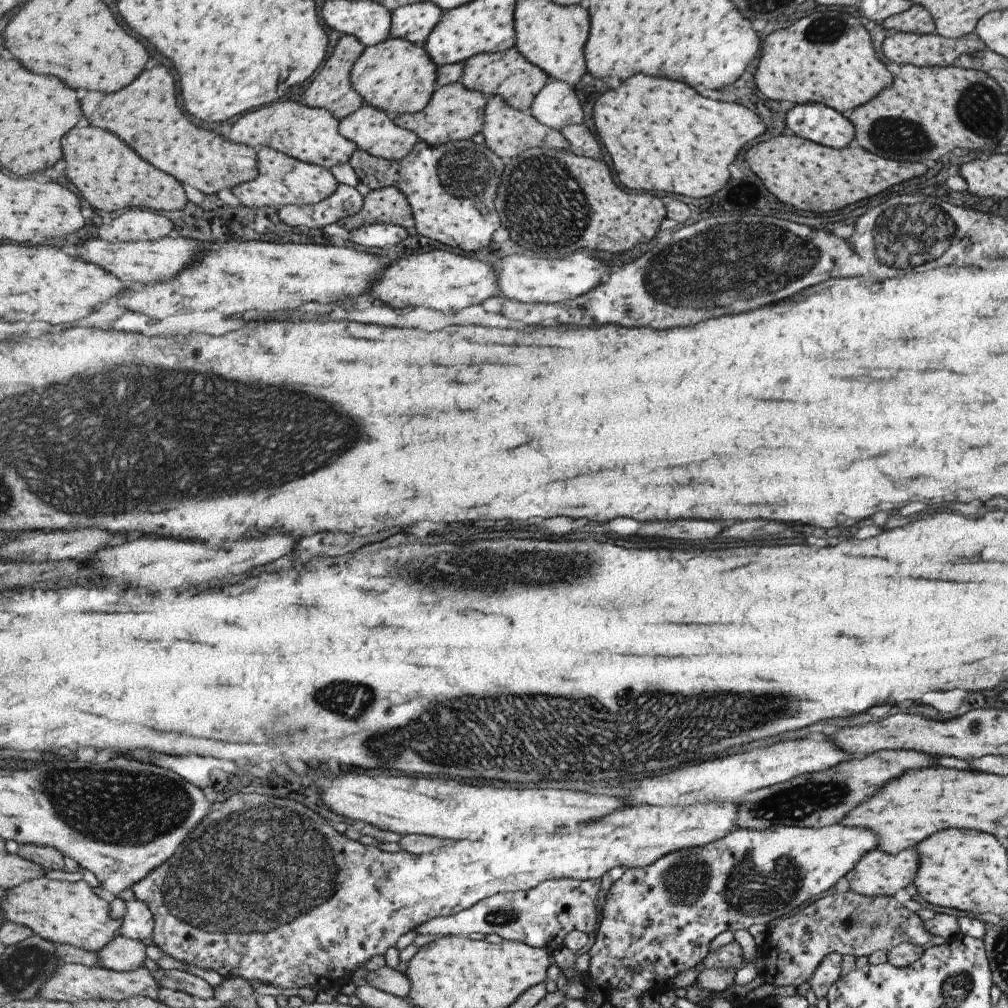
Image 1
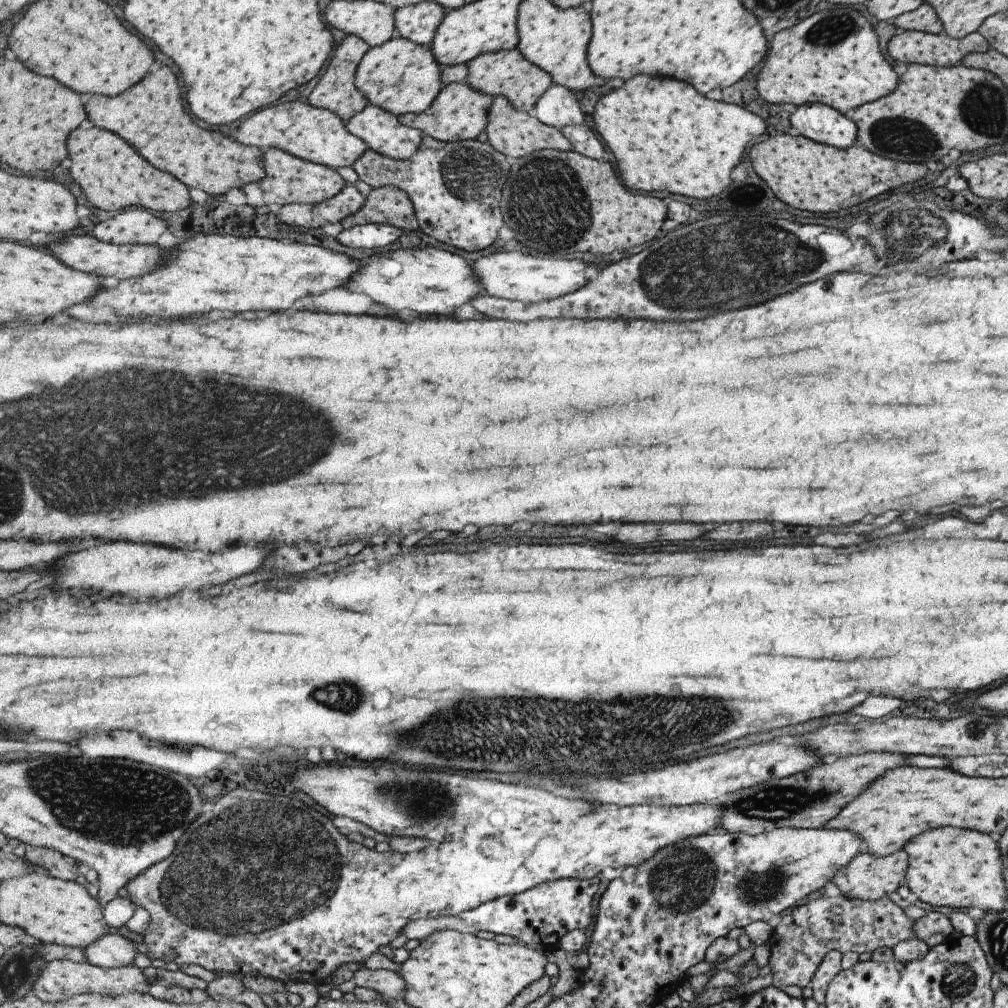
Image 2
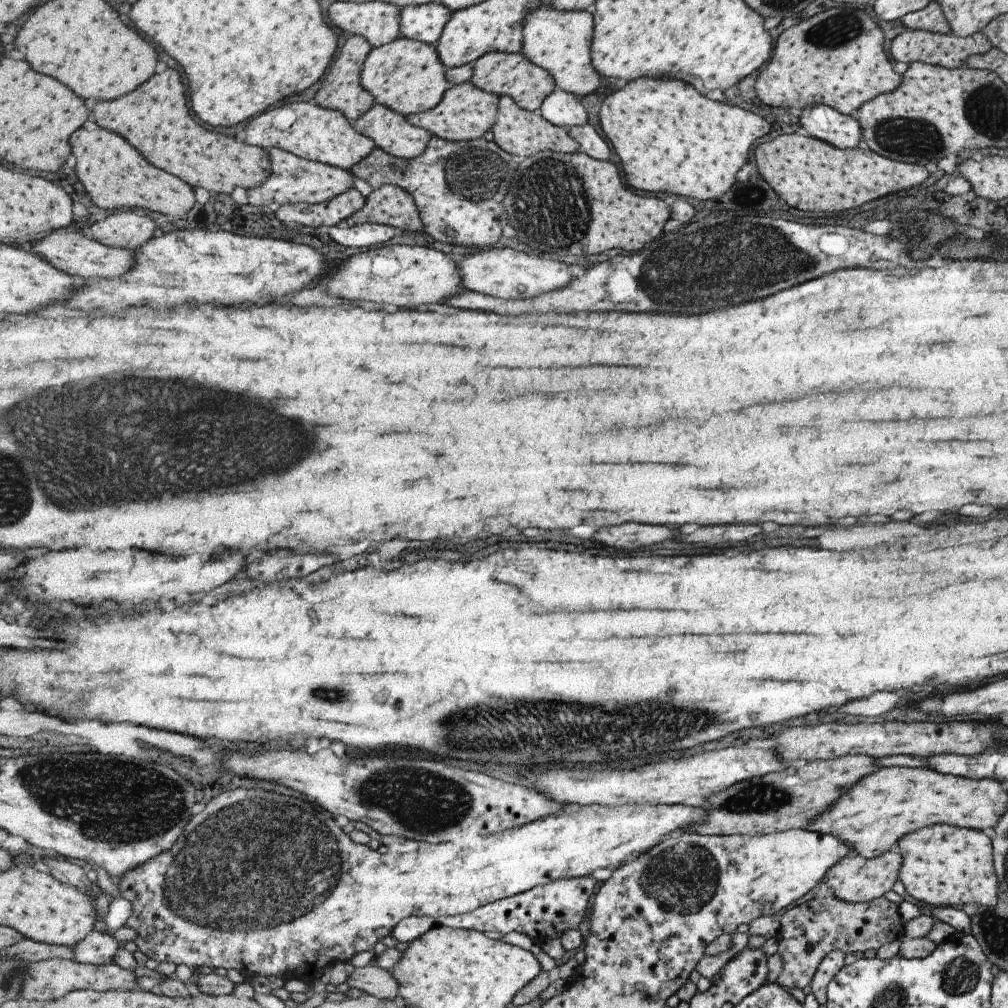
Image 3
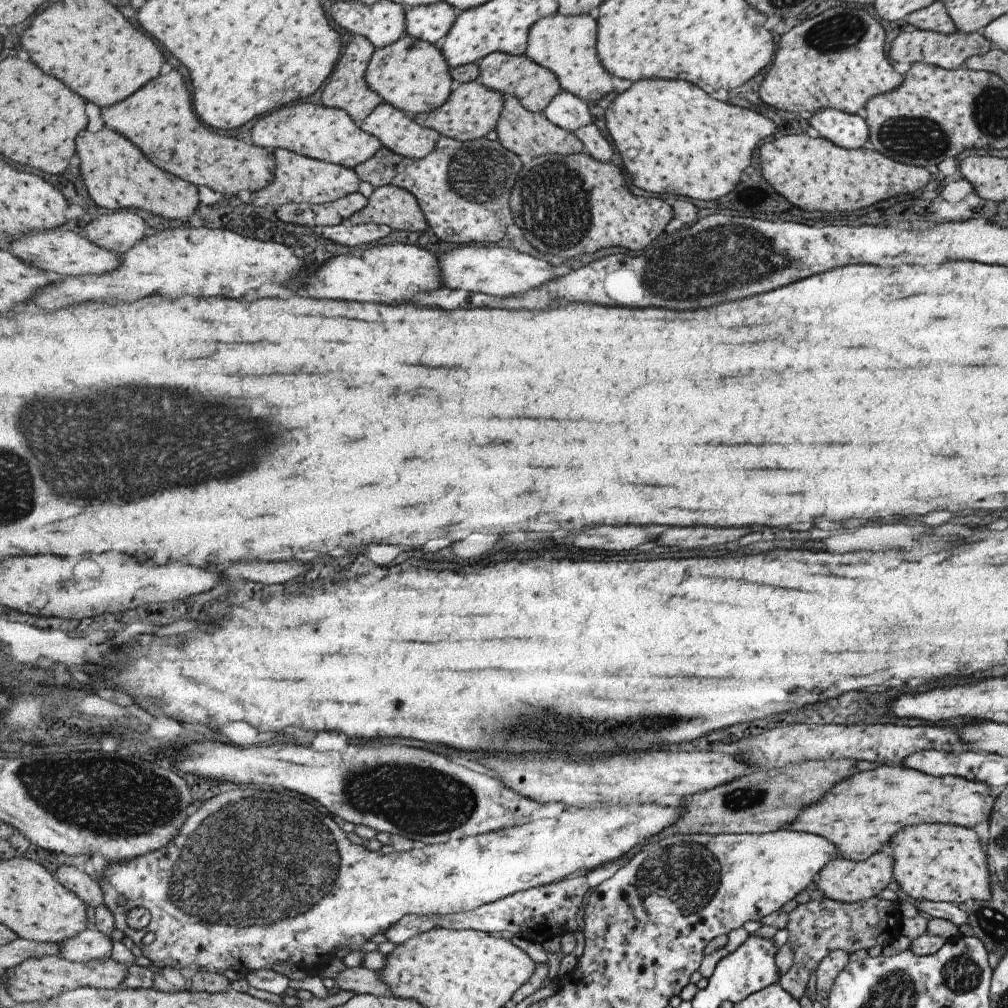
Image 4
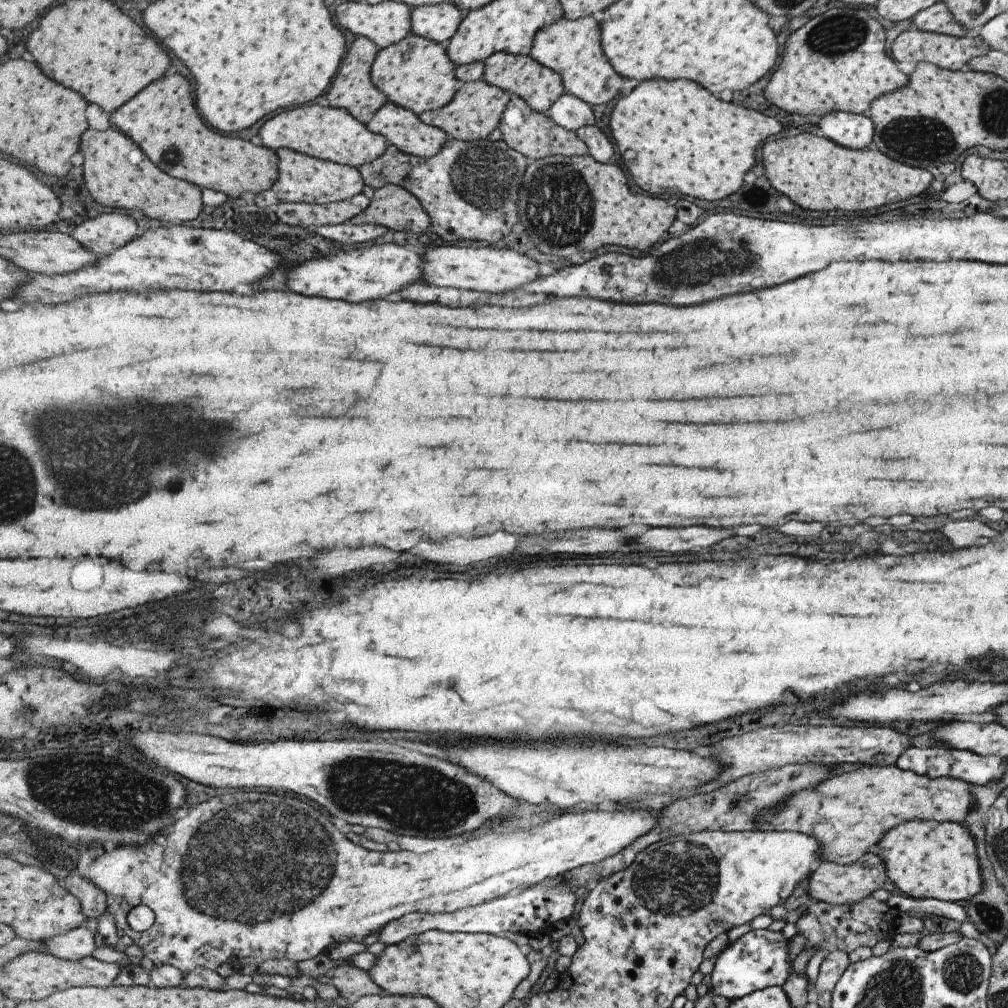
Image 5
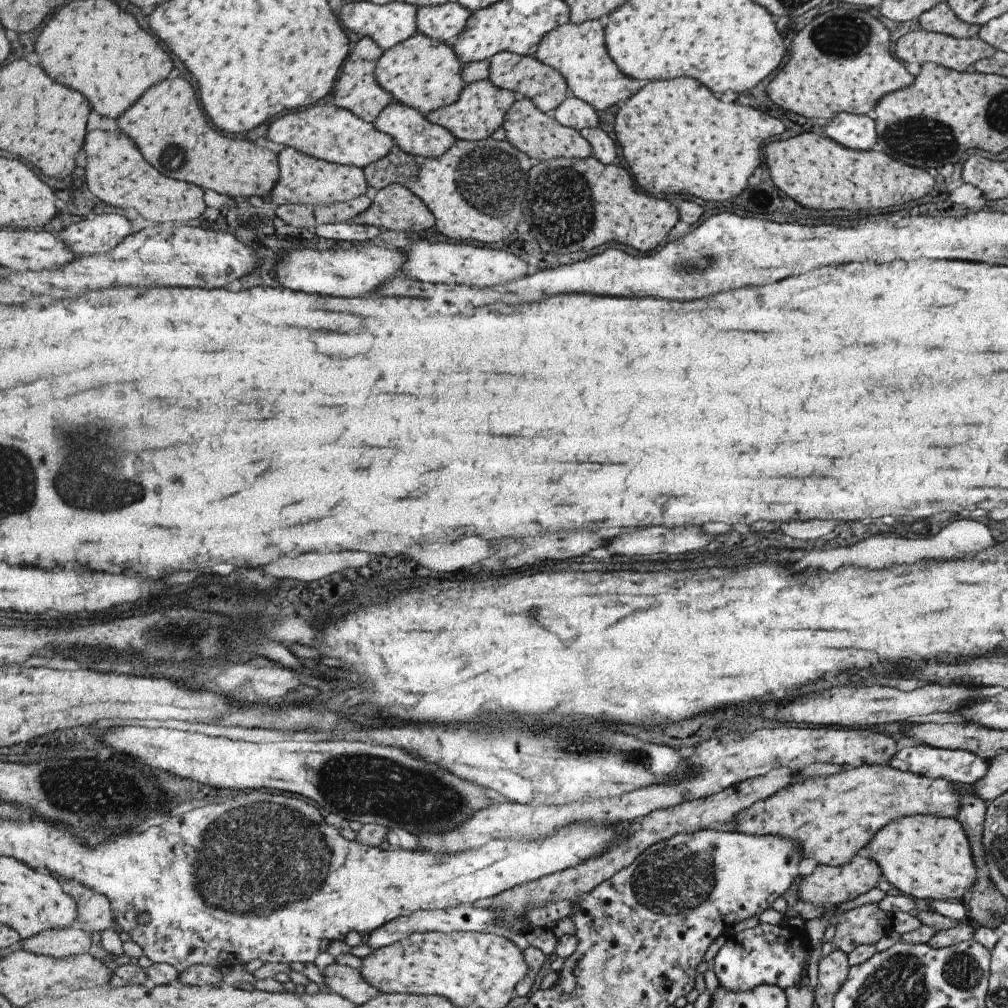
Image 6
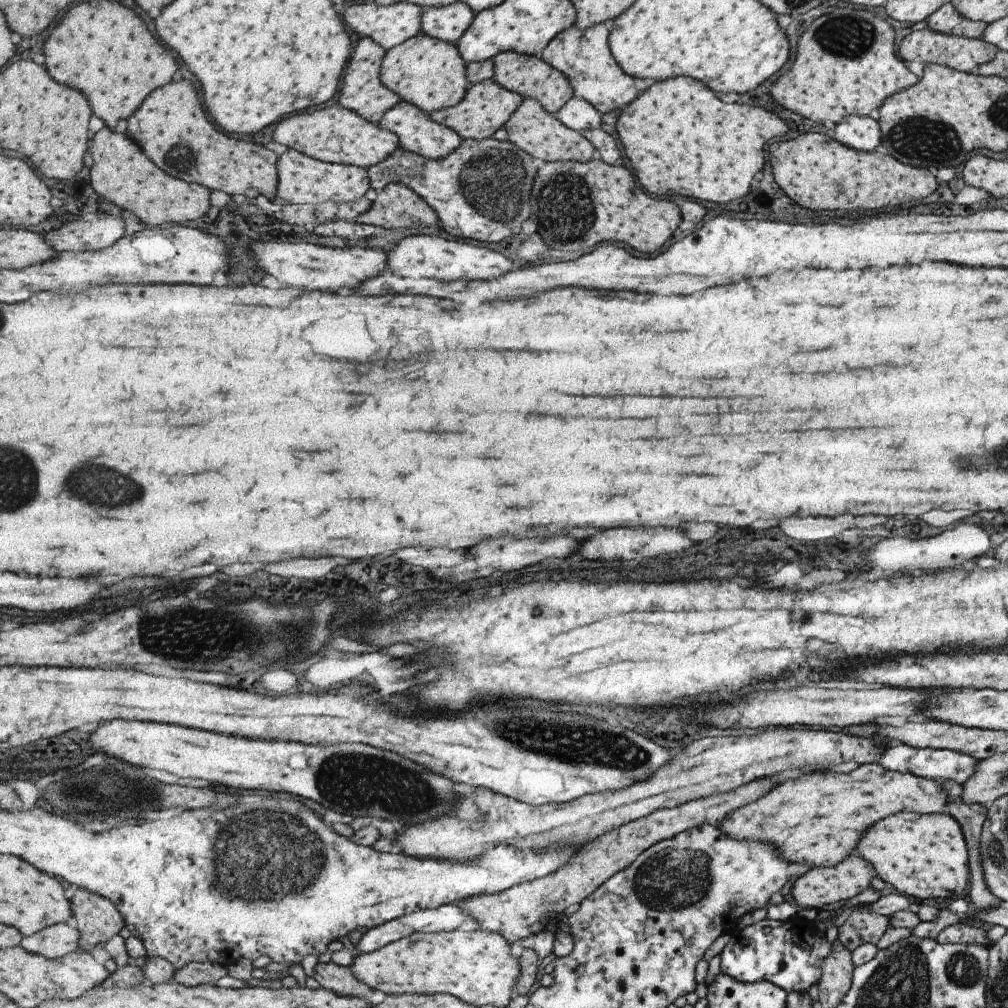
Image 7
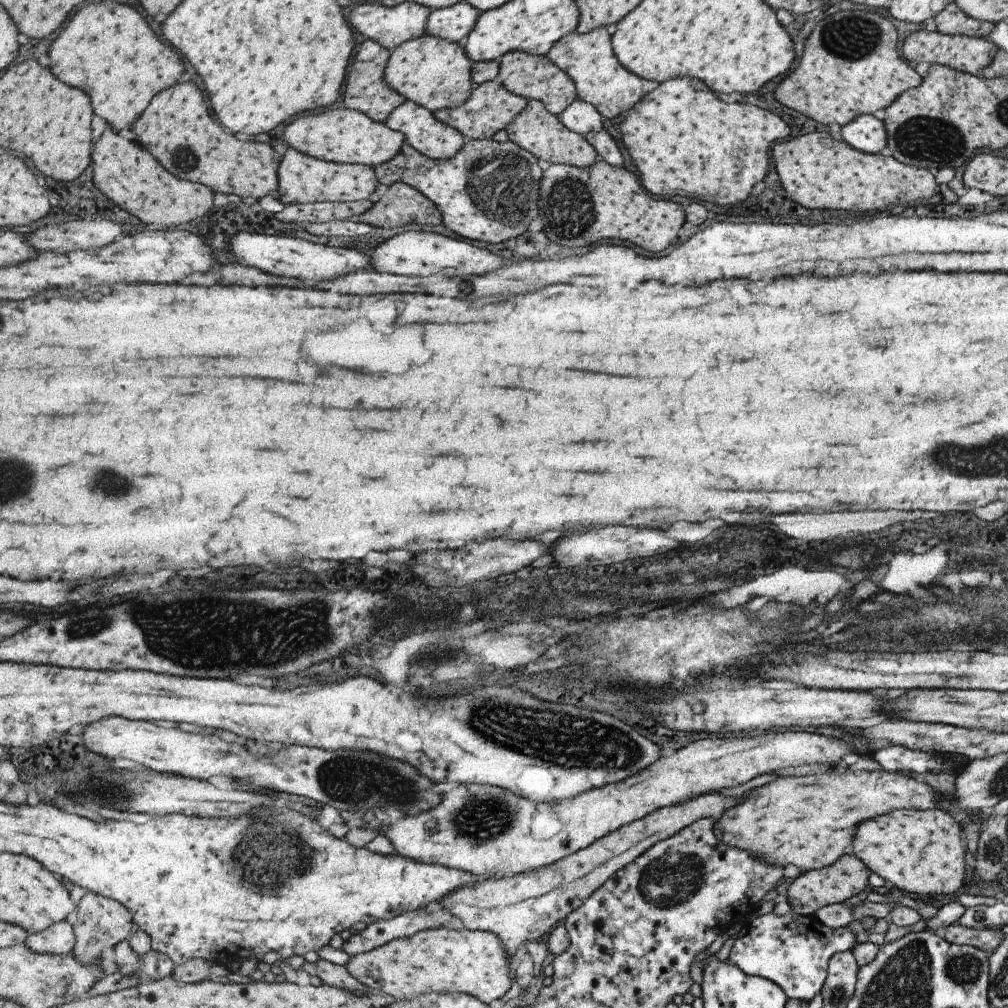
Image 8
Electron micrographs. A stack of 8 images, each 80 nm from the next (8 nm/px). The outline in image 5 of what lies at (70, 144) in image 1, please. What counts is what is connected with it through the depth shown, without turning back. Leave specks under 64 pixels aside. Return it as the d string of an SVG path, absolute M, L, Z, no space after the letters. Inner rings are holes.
M115 128L105 132L89 129L87 134L83 134L83 152L87 156L83 177L92 198L111 208L141 210L145 216L166 222L189 222L199 218L199 214L203 212L201 188L171 178L169 174L159 170L133 140Z

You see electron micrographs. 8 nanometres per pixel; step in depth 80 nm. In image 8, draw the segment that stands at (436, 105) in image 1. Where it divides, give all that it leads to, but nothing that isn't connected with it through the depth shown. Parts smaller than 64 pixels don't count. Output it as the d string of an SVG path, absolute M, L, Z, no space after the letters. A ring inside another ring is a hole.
M498 79L476 86L471 98L463 106L440 110L436 112L436 117L460 130L467 140L491 139L499 130L506 129L523 114L528 104L528 98L507 90L507 87Z

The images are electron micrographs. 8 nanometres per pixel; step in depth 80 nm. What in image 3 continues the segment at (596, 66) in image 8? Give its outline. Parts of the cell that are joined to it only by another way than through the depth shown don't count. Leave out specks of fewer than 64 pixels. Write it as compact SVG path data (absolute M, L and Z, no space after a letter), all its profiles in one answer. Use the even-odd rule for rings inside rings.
M549 3L541 4L537 10L531 10L531 14L527 16L523 30L522 53L536 66L549 71L556 79L556 87L559 89L579 94L579 97L587 96L601 86L601 78L589 60L591 32L594 32L591 14L583 10L563 11Z

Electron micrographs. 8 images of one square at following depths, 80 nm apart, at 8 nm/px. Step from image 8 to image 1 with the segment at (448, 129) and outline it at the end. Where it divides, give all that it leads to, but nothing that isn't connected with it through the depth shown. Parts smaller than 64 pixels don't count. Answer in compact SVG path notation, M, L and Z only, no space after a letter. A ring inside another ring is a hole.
M366 104L350 117L341 119L339 130L345 138L355 142L359 149L372 156L393 161L406 158L420 142L419 136L414 131L407 130L406 127L399 127L386 111Z

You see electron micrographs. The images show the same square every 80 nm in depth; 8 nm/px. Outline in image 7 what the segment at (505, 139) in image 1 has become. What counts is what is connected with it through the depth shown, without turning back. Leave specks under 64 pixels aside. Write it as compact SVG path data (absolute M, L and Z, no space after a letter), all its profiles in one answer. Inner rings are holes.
M527 97L514 112L514 116L510 118L505 128L508 140L527 151L539 164L548 161L588 162L595 158L594 146L582 132L565 126L555 115L545 110L542 102L537 99Z

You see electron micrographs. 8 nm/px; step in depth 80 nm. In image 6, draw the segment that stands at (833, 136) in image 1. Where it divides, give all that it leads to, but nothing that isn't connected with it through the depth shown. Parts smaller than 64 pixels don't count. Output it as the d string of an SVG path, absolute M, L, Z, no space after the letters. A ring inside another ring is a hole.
M840 113L831 116L830 122L823 126L825 137L840 146L869 151L875 145L877 134L874 120L865 115Z

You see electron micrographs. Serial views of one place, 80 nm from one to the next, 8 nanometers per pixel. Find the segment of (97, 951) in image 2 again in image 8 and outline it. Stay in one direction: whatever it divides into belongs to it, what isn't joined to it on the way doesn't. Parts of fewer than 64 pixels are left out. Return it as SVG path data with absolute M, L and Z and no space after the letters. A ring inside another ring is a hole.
M65 921L55 923L45 931L29 935L25 944L37 953L70 954L76 944L74 926Z

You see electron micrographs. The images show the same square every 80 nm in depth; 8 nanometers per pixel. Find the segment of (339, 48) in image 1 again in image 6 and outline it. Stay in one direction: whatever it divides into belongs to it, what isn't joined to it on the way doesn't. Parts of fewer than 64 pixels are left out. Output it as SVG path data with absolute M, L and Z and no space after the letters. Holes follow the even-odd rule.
M363 37L356 44L354 54L347 58L347 66L343 66L343 78L339 78L339 86L335 86L337 92L333 102L369 123L375 123L379 114L395 101L393 94L383 90L376 77L376 69L384 53L384 49L373 38Z

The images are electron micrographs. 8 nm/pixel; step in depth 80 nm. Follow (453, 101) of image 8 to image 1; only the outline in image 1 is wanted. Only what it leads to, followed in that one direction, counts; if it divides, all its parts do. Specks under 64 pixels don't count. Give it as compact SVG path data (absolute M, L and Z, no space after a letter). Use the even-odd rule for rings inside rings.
M391 37L382 45L366 48L352 71L352 86L366 105L386 111L392 117L416 114L427 109L439 88L438 68L424 45Z

